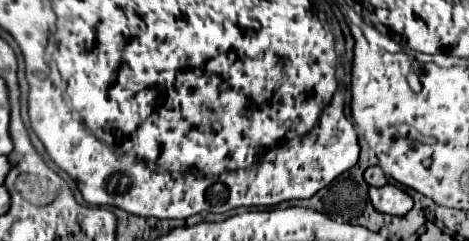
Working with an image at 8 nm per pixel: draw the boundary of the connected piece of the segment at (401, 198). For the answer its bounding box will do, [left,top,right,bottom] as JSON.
[369,184,413,216]

